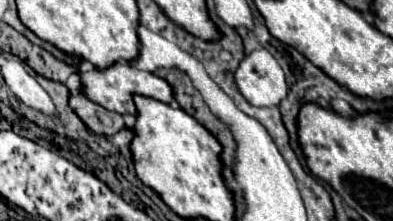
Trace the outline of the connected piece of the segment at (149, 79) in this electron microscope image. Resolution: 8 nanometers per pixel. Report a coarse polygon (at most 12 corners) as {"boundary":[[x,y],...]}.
{"boundary":[[114,64],[82,74],[90,100],[136,114],[134,94],[166,104],[172,86],[152,72]]}

